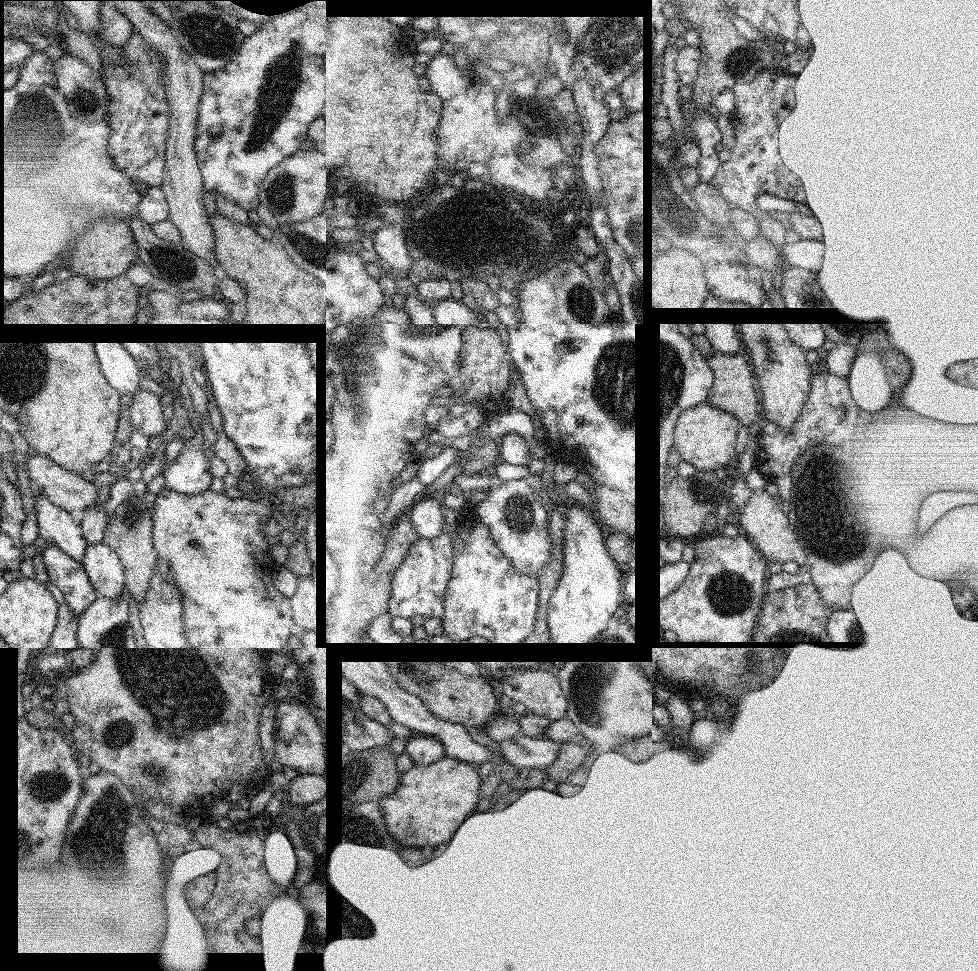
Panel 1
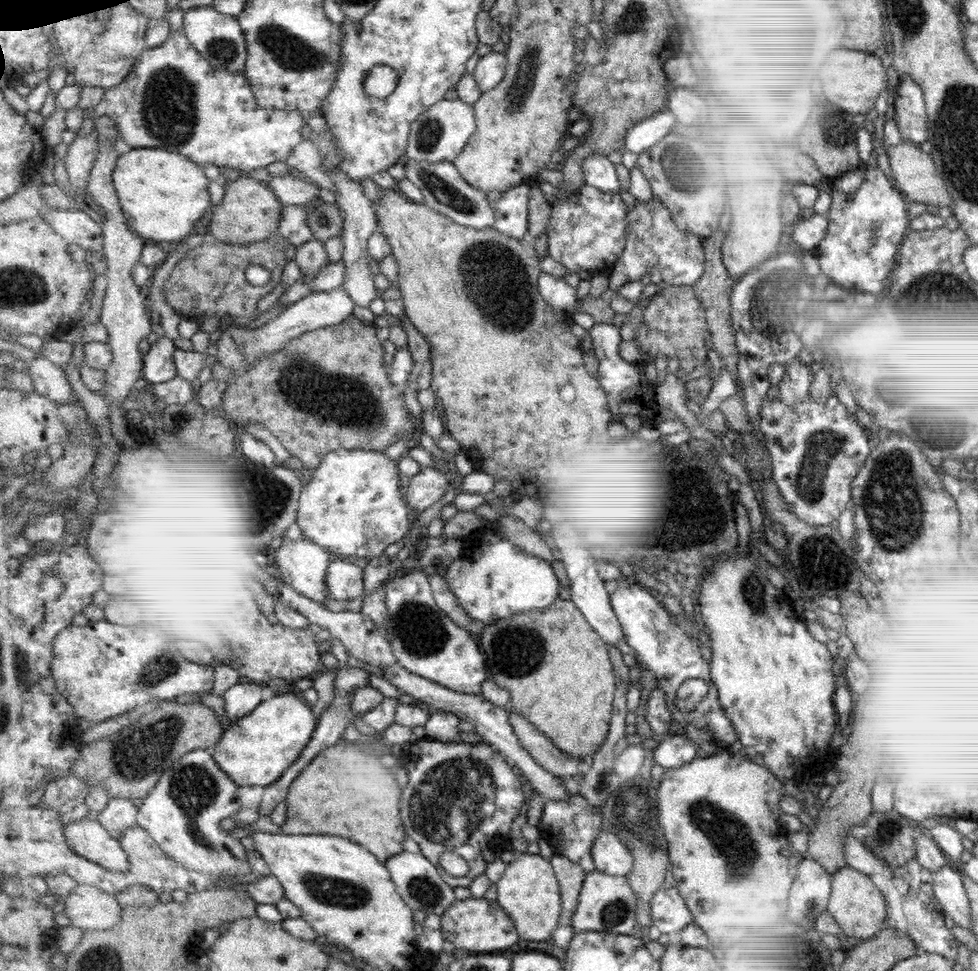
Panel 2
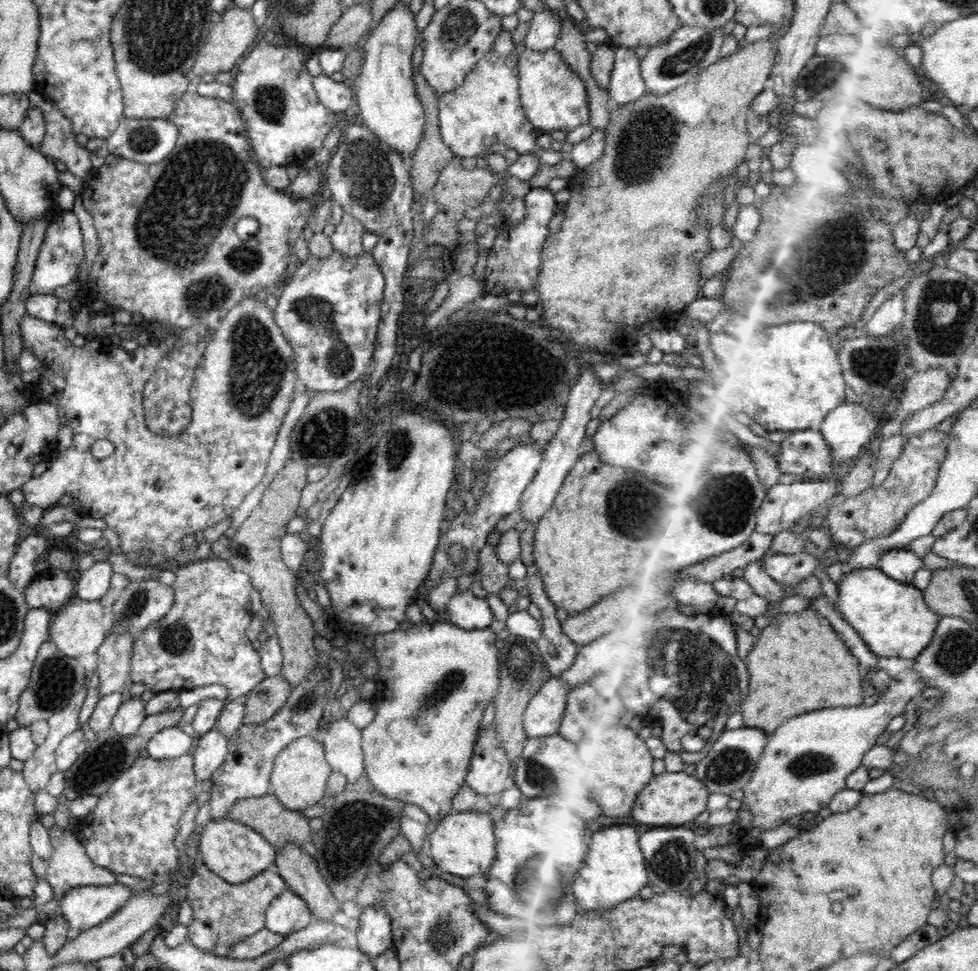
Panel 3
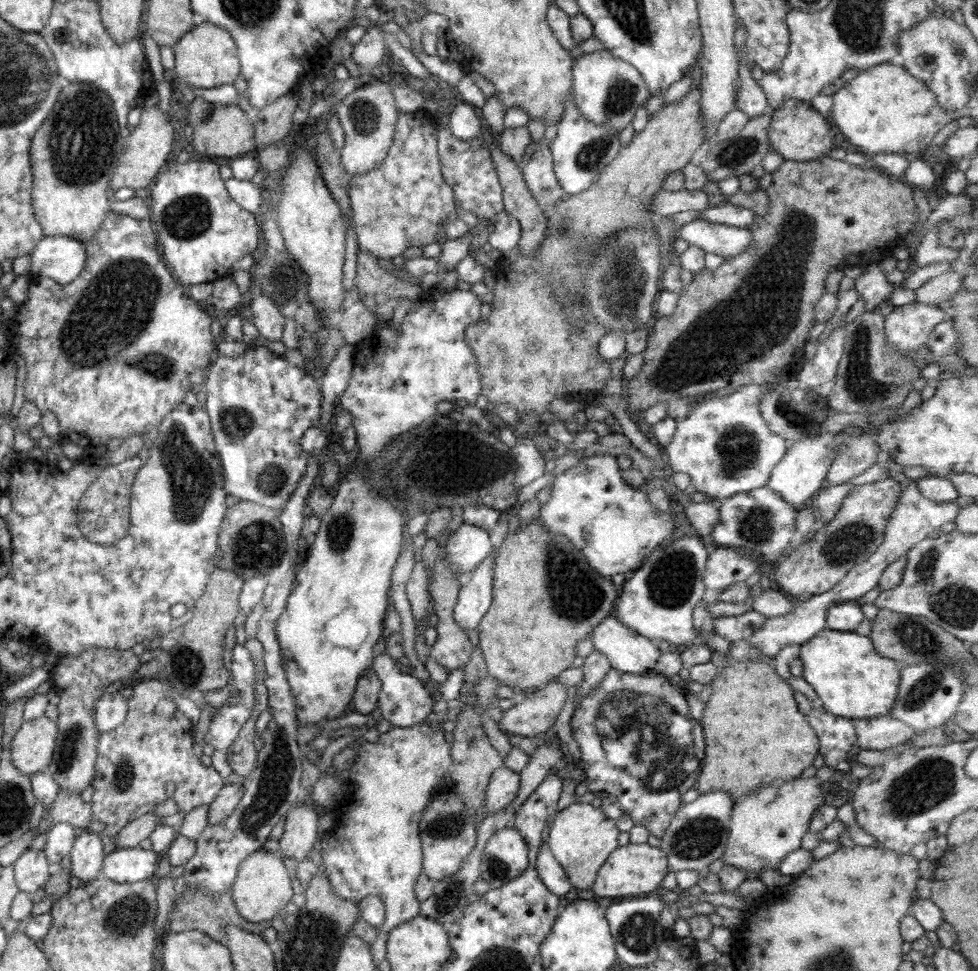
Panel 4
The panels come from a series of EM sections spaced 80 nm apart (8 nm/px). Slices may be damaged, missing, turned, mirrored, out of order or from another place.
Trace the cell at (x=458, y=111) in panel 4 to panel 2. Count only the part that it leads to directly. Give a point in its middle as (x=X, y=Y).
(x=601, y=173)

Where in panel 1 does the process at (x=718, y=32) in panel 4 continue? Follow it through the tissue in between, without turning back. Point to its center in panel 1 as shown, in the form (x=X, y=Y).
(x=184, y=79)

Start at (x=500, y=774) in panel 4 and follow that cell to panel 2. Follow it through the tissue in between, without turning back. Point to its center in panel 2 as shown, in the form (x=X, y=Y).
(x=611, y=856)

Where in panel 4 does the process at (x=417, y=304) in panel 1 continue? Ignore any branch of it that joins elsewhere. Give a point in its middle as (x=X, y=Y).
(x=473, y=595)

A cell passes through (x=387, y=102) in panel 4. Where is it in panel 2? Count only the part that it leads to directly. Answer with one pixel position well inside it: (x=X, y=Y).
(x=687, y=174)

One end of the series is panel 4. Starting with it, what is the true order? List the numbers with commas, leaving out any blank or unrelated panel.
4, 1, 3, 2

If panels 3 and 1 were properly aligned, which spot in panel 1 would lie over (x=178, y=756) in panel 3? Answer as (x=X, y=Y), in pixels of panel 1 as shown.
(x=802, y=266)

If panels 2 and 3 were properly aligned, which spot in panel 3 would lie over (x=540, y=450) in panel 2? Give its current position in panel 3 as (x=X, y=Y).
(x=605, y=312)

